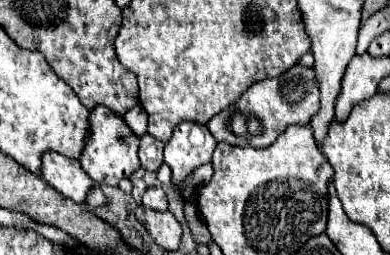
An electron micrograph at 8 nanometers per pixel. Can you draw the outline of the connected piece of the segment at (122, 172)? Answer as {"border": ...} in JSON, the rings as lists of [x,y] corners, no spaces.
{"border":[[[102,106],[94,108],[90,114],[90,122],[92,122],[92,128],[90,128],[90,136],[86,138],[86,148],[80,156],[80,164],[96,184],[118,186],[122,178],[128,178],[132,172],[140,168],[140,160],[136,156],[140,138],[134,136],[128,124],[124,124],[124,118],[114,116],[110,108],[102,108]]]}

